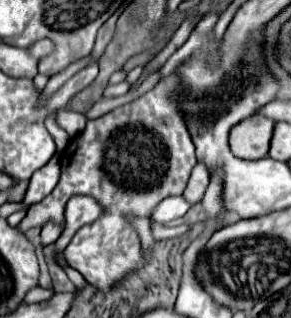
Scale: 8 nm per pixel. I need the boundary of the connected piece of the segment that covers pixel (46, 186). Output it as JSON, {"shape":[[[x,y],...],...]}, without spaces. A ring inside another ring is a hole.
{"shape":[[[53,157],[47,165],[43,165],[33,173],[22,202],[25,205],[33,205],[41,201],[45,195],[49,195],[55,189],[57,181],[59,181],[59,161],[57,157]]]}

